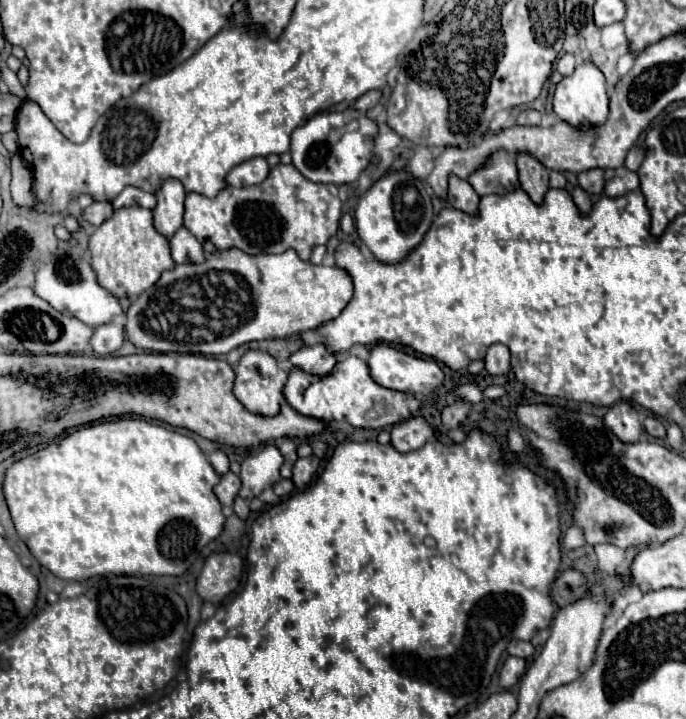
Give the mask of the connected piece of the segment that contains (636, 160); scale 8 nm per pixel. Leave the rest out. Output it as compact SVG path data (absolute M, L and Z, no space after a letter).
M635 146L635 148L631 148L629 154L627 154L627 158L625 158L625 166L627 166L631 172L635 172L635 170L641 166L643 156L645 156L643 146Z

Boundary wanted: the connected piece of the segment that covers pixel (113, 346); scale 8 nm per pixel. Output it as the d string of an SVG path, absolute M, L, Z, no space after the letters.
M109 322L109 324L95 328L95 334L91 338L91 348L99 356L109 356L109 354L113 354L115 350L121 348L123 340L125 340L123 326Z

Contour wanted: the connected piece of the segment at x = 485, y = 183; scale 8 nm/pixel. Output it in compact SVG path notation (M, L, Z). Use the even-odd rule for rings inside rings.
M495 152L487 164L469 176L467 180L479 196L507 194L519 188L519 176L515 166L515 156L507 152Z

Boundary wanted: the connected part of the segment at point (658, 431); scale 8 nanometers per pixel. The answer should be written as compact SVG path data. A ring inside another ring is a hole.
M649 416L649 418L645 418L645 430L651 434L651 436L655 436L655 438L665 438L665 424L661 422L661 420L657 420L655 416Z

